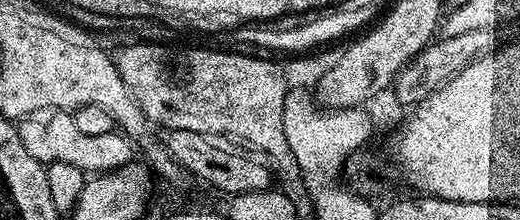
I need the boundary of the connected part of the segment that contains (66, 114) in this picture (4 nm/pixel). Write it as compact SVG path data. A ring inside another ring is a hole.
M38 110L21 119L17 123L17 128L24 148L28 148L28 156L43 164L59 162L72 164L87 172L109 172L127 166L136 158L136 147L125 134L111 132L104 136L87 136L80 132L80 128L76 128L73 113L68 110L56 110L53 113Z

